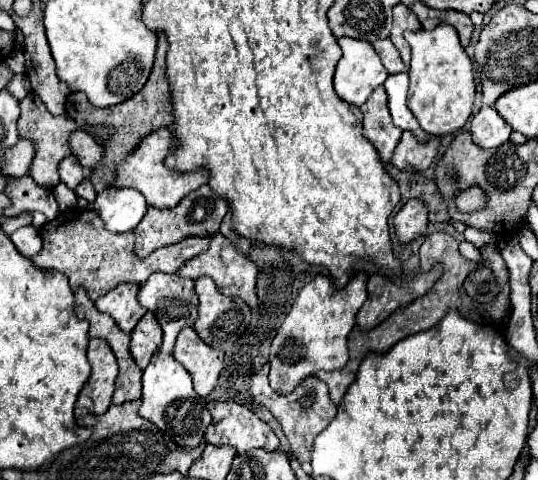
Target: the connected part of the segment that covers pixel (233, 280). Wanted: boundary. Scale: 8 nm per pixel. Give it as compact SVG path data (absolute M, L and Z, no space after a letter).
M213 234L211 236L211 244L205 252L197 254L195 258L191 258L189 262L185 262L177 274L181 278L191 278L197 280L201 276L209 276L213 278L213 282L217 284L217 290L221 290L221 294L225 296L239 296L243 302L247 302L247 306L257 306L257 294L253 294L253 284L257 282L257 268L253 266L253 262L249 262L243 254L239 254L225 238L223 234Z

